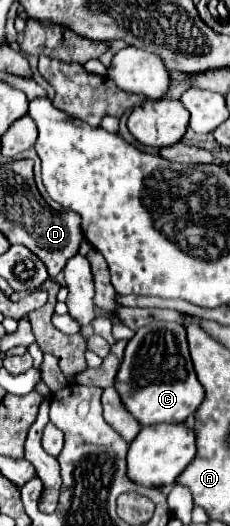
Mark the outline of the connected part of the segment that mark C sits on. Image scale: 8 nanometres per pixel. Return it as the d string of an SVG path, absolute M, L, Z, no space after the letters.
M151 322L127 342L123 362L115 376L115 390L123 406L141 426L179 424L203 402L205 390L199 384L187 346L185 326L179 322Z

